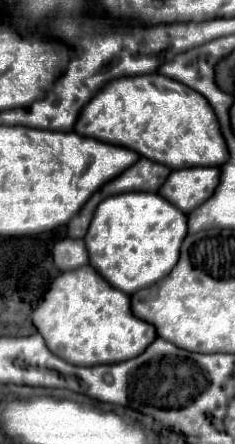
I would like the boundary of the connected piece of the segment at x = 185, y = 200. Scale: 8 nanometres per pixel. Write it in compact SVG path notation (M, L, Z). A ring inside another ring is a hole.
M192 167L172 171L160 193L166 201L174 203L182 213L190 213L202 205L218 187L218 167Z

